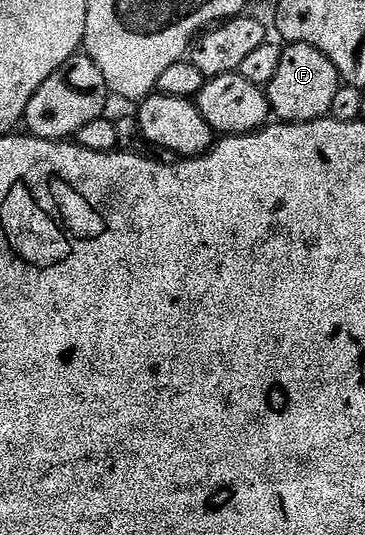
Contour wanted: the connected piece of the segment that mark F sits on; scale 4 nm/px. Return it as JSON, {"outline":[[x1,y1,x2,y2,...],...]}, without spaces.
{"outline":[[292,42,283,49,280,68,276,68,276,76,272,76,272,80,264,89,266,99,270,101,270,113,278,122,311,122,329,115,339,85,338,69,332,64,332,60,328,60,328,56,324,56,324,52,303,42]]}

